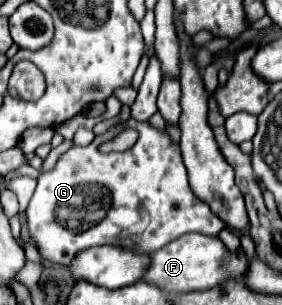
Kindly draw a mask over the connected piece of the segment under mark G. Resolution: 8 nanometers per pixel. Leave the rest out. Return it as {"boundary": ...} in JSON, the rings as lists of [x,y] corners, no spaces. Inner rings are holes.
{"boundary":[[[132,119],[100,137],[94,137],[88,147],[70,147],[62,153],[54,171],[38,177],[28,217],[30,235],[38,241],[40,255],[50,263],[66,267],[76,251],[88,247],[114,245],[128,247],[136,255],[152,255],[156,249],[168,245],[184,233],[196,231],[202,235],[218,235],[224,229],[224,223],[192,193],[180,149],[170,141],[168,133],[154,129],[150,123]],[[126,127],[138,131],[134,147],[122,153],[102,153],[100,145],[110,141],[110,133],[120,133]],[[178,201],[186,201],[184,211],[180,211]],[[138,209],[146,209],[152,221],[140,235],[124,237],[122,229],[140,221]]]}

